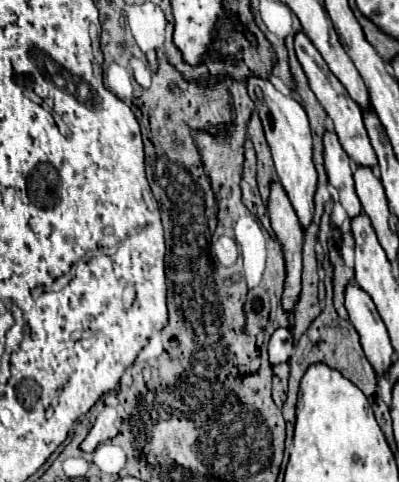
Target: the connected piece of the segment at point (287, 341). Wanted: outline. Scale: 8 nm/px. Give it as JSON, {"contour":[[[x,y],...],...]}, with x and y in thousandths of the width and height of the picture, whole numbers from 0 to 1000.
{"contour":[[[692,683],[687,695],[677,699],[672,712],[672,737],[677,737],[677,753],[697,757],[697,753],[717,753],[732,737],[737,724],[737,703],[727,683]]]}

